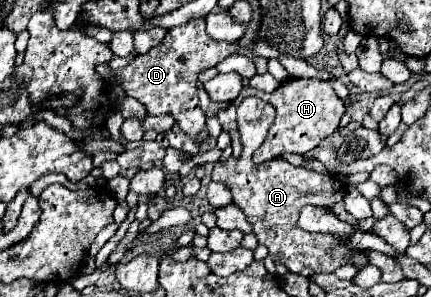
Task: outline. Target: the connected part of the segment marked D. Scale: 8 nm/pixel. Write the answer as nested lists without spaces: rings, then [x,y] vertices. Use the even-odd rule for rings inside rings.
[[[190,20],[190,24],[170,28],[170,32],[158,46],[154,46],[146,54],[136,54],[128,66],[112,70],[110,76],[102,80],[108,84],[108,80],[114,78],[128,96],[136,98],[140,104],[146,106],[150,116],[172,114],[180,130],[188,136],[194,136],[204,130],[206,122],[206,116],[198,104],[196,76],[206,68],[218,66],[224,58],[240,52],[240,48],[240,42],[210,38],[204,20]]]

